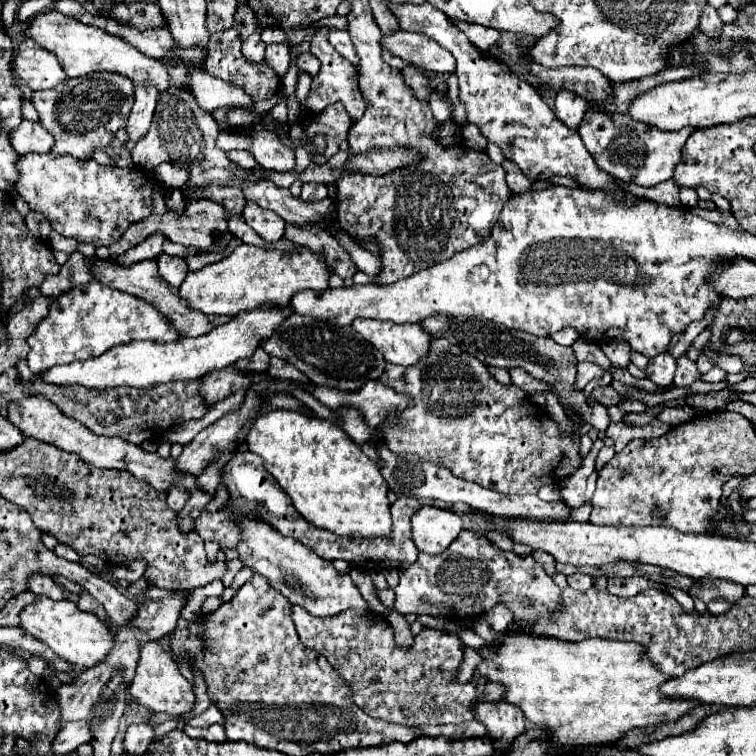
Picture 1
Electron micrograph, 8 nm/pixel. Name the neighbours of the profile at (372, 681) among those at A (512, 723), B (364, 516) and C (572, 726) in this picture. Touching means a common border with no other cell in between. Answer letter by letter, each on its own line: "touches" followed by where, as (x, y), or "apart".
A: touches (474, 708)
B: apart
C: touches (481, 676)

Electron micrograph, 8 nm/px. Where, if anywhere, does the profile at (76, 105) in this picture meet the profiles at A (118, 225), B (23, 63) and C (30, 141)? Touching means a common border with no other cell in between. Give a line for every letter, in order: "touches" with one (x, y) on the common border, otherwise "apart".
A: touches (70, 155)
B: touches (52, 87)
C: touches (49, 133)

